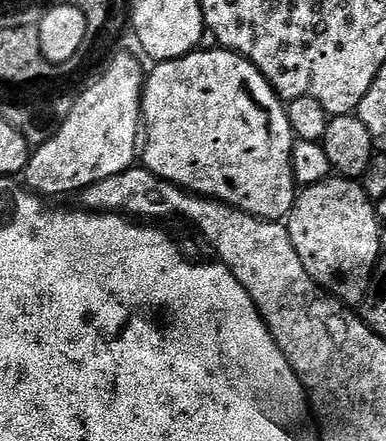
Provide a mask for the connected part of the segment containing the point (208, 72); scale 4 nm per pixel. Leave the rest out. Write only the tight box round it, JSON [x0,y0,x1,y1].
[141,48,299,219]

